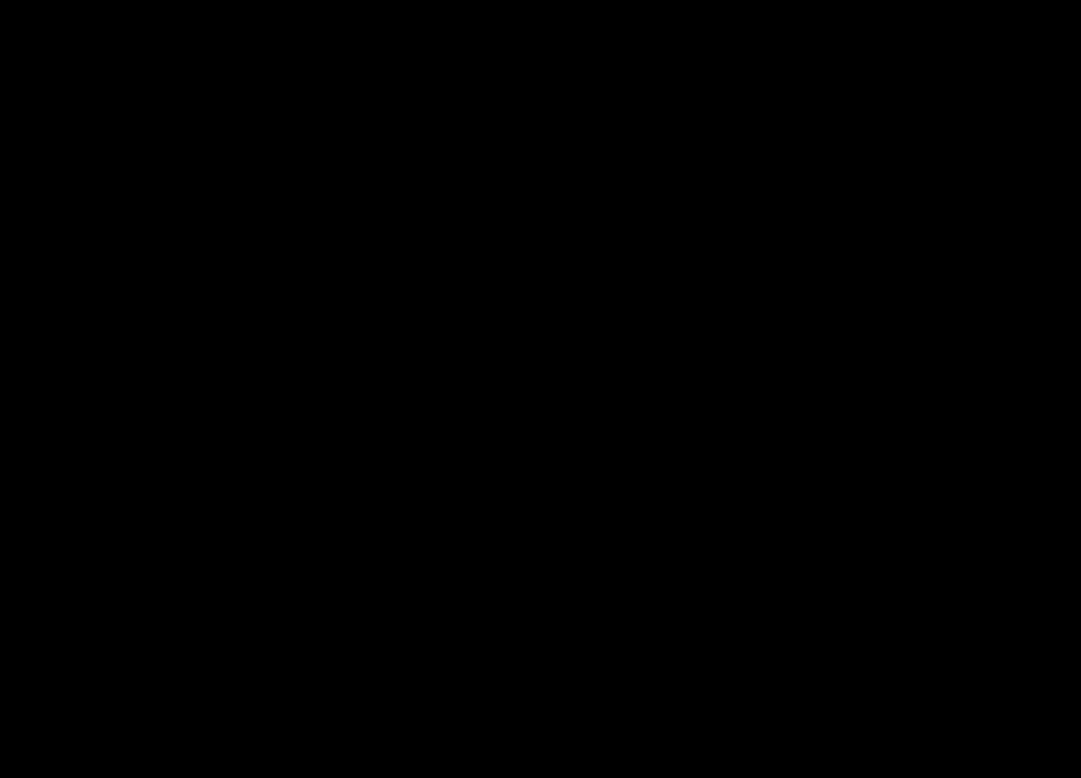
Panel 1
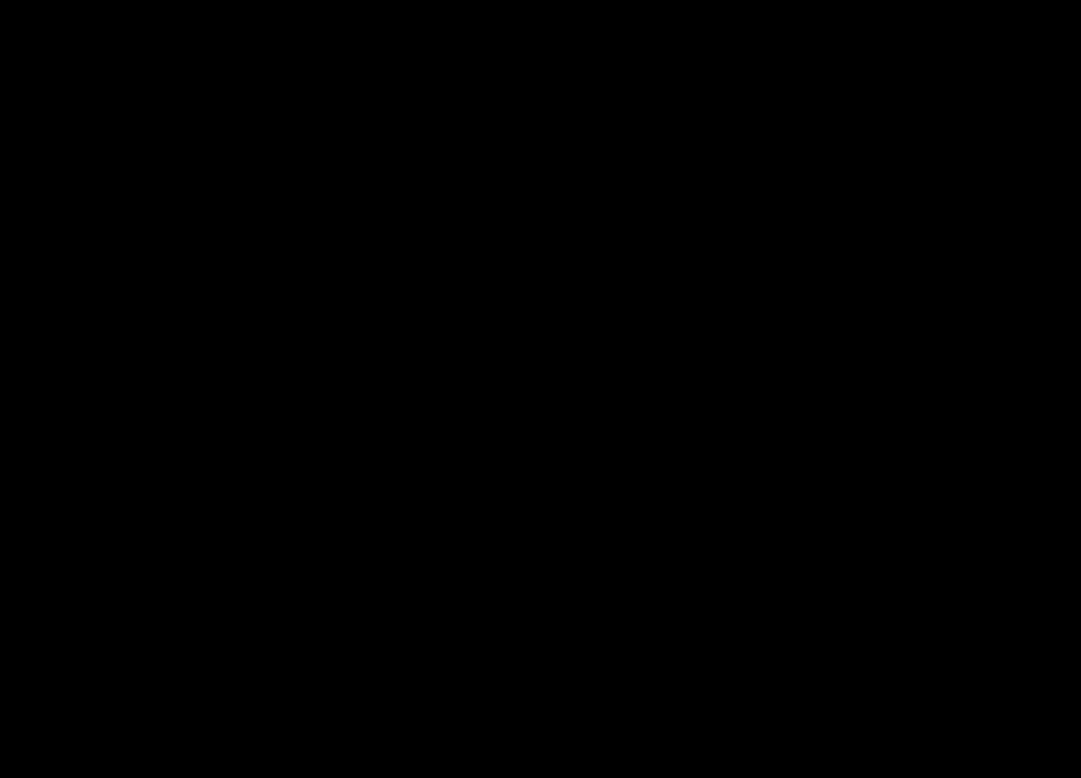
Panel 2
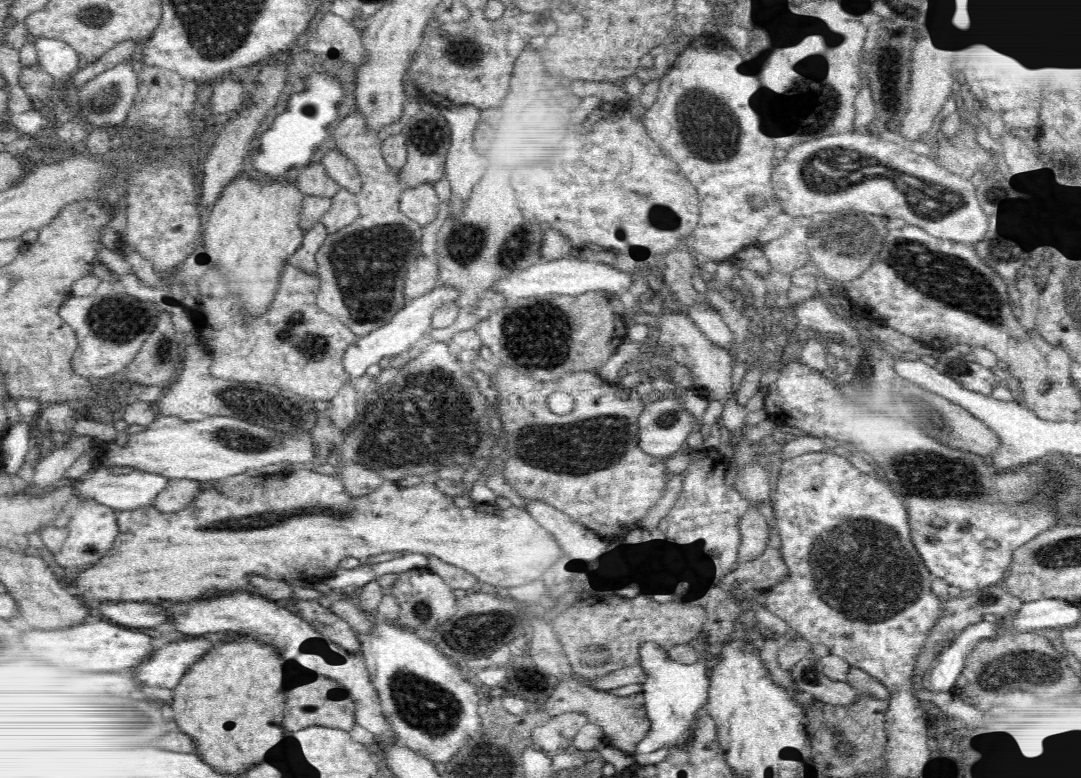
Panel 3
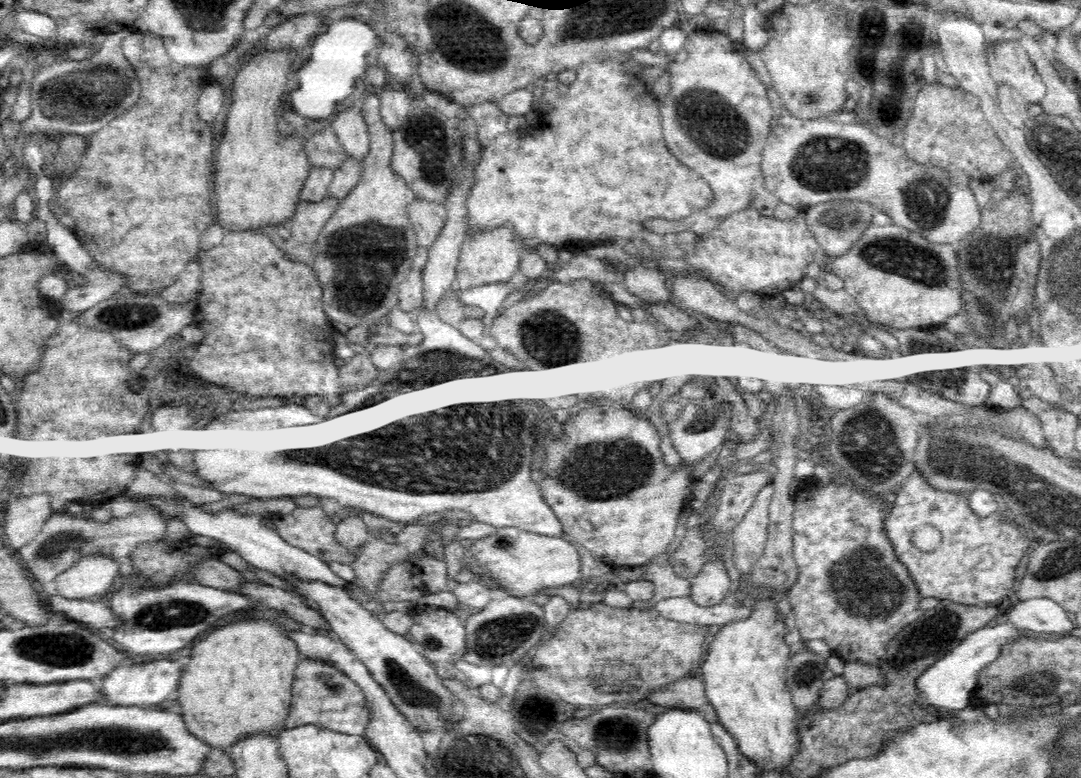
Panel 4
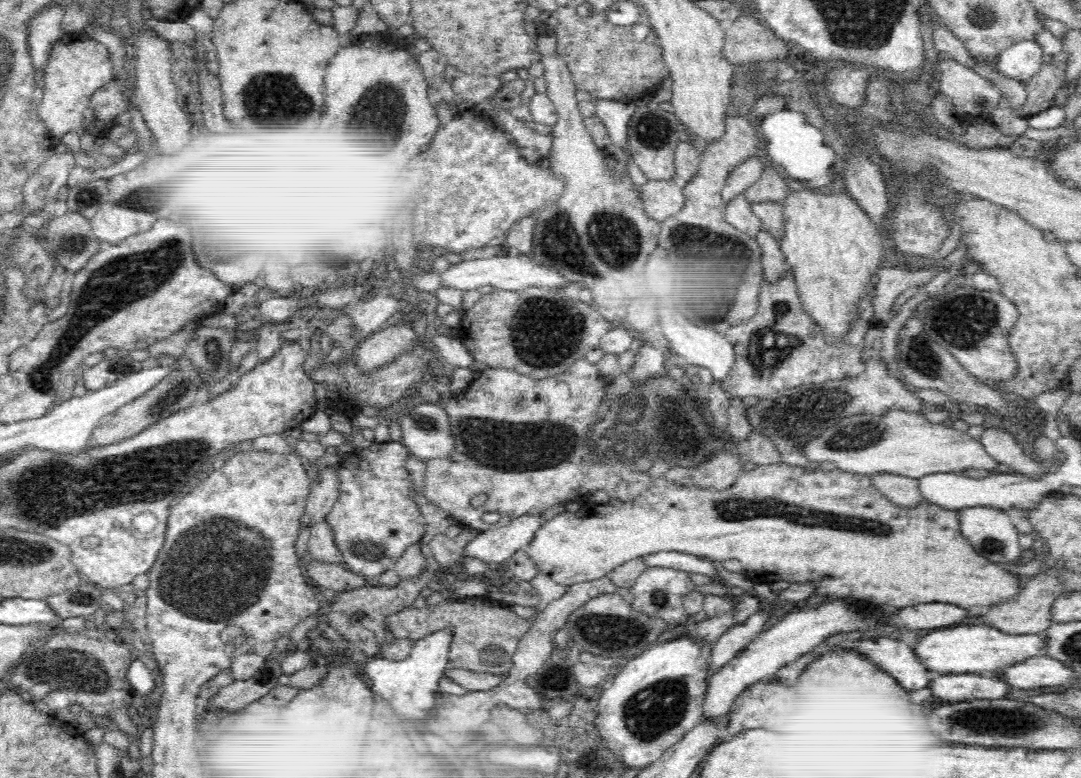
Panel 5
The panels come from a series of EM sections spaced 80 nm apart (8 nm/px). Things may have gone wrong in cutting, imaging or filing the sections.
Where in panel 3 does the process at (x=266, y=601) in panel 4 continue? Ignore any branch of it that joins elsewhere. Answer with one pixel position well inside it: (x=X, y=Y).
(x=334, y=629)

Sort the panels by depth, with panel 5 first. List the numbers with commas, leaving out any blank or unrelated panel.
5, 3, 4

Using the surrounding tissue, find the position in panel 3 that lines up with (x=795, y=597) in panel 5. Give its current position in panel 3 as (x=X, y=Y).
(x=285, y=597)

